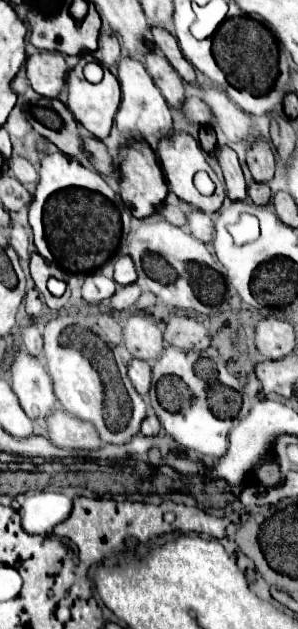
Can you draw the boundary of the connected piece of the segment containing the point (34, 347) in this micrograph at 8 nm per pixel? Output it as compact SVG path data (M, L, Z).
M29 325L23 329L23 345L25 345L25 351L33 357L41 357L41 351L43 351L43 339L41 339L41 333L37 329L37 325Z

